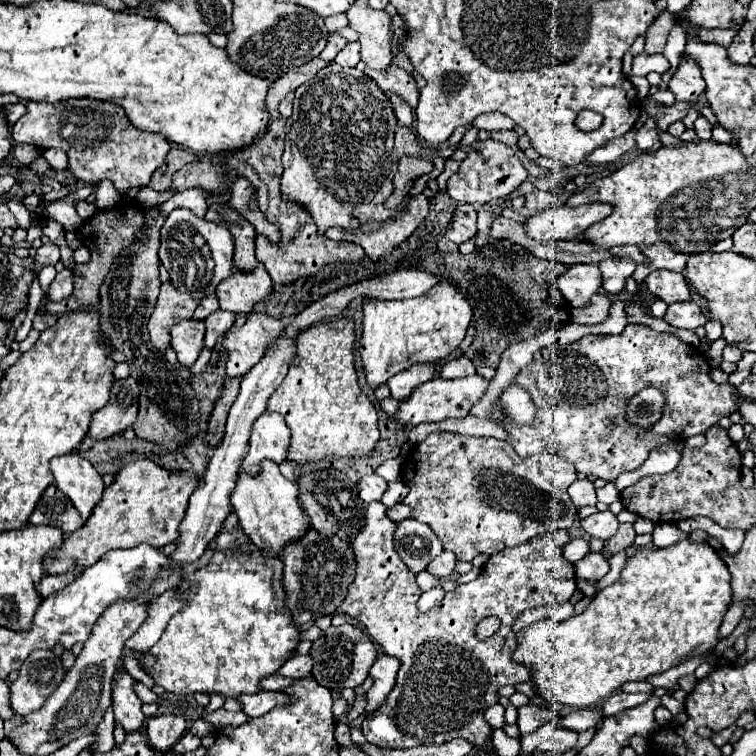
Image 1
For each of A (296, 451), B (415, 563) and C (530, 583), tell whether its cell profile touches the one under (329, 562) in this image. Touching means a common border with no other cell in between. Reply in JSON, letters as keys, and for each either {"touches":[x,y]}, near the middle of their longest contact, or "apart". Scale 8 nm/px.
{"A":"apart","B":"apart","C":{"touches":[353,575]}}

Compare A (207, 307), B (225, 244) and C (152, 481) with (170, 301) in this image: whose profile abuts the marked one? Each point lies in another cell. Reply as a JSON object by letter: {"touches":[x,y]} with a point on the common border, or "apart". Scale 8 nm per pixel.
{"A":{"touches":[194,311]},"B":{"touches":[182,291]},"C":"apart"}

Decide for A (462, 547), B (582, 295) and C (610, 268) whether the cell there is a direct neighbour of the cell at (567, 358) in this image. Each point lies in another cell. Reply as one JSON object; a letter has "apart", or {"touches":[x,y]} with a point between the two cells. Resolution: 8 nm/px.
{"A":{"touches":[526,455]},"B":"apart","C":"apart"}

